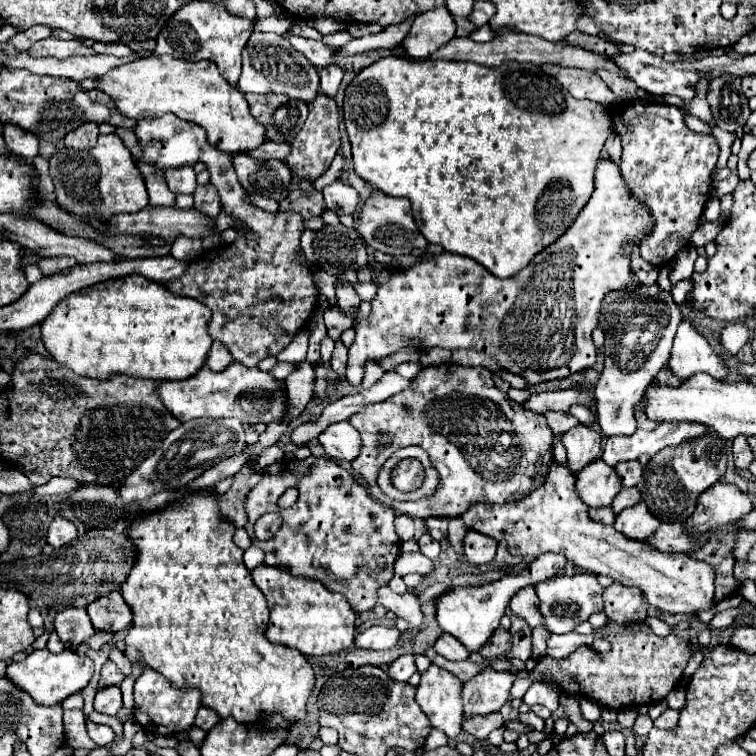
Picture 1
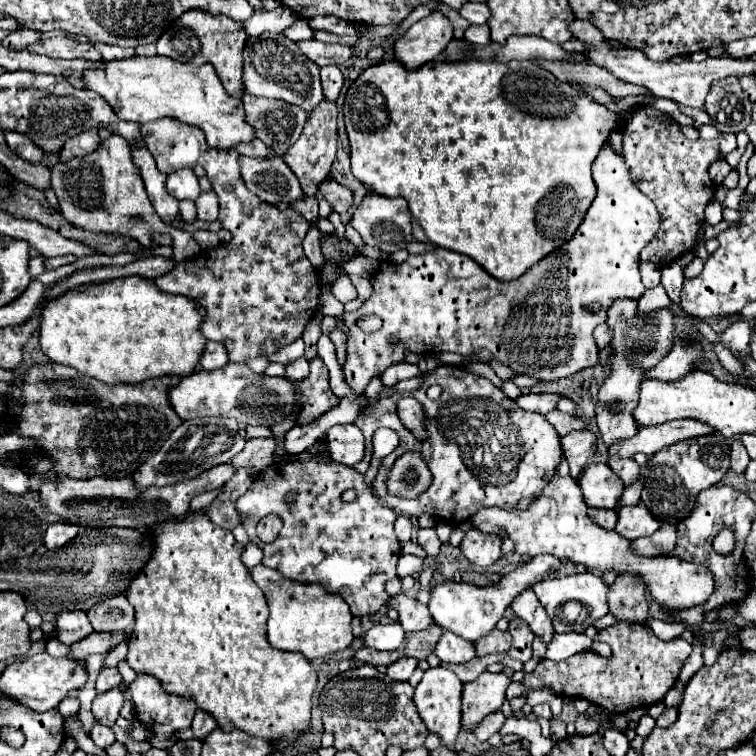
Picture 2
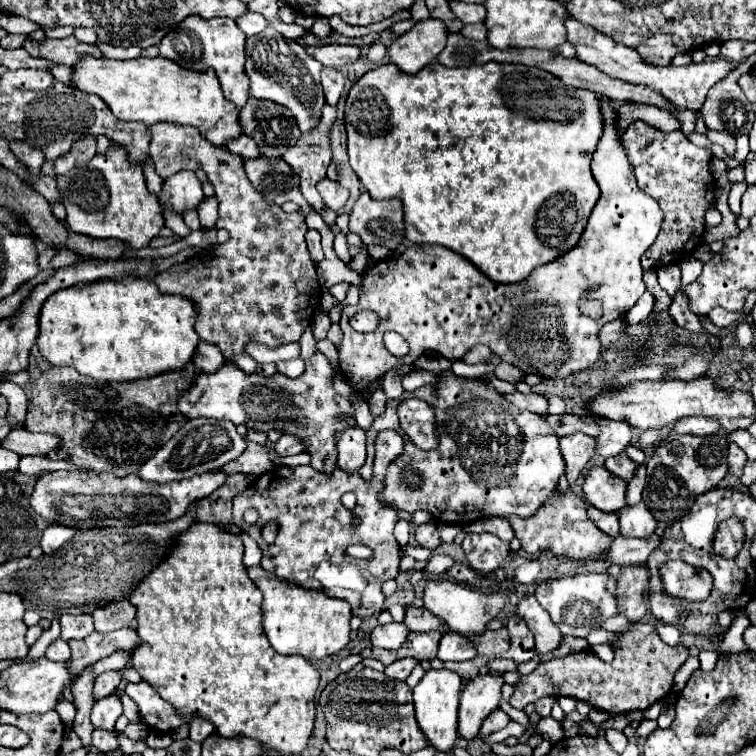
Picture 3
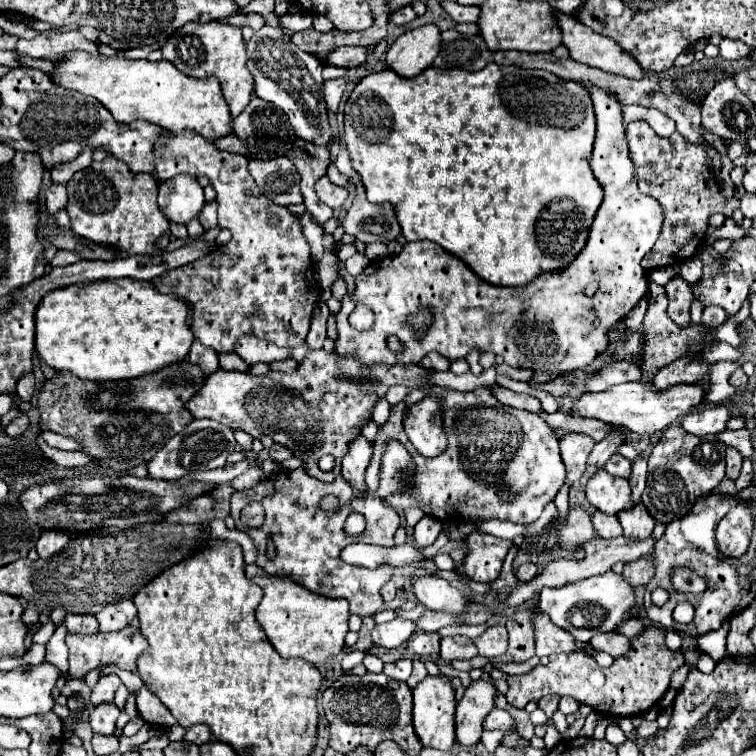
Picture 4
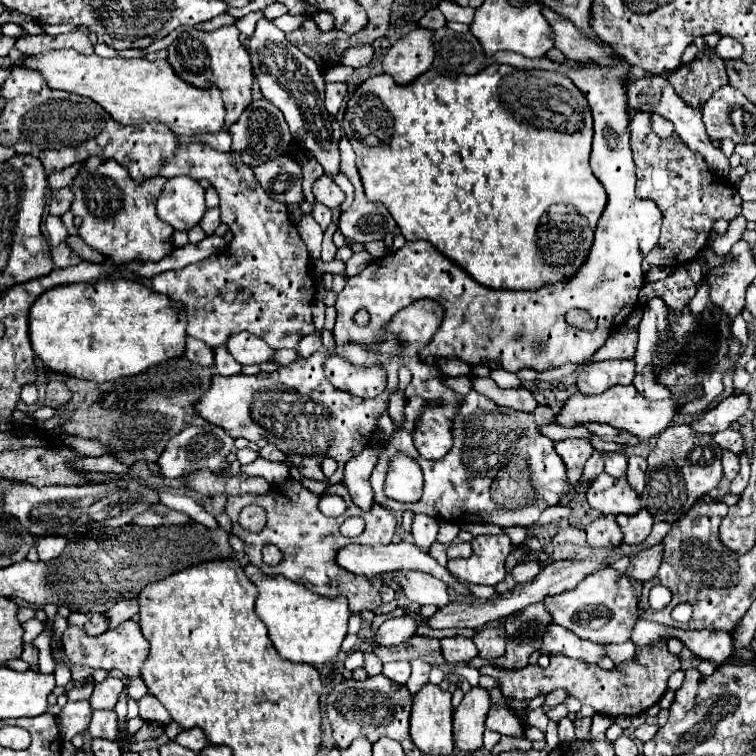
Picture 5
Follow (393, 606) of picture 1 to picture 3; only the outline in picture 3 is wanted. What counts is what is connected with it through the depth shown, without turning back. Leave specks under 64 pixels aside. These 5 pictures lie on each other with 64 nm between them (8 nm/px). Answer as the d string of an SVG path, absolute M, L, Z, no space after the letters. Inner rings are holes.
M406 606L406 620L404 620L404 624L408 624L408 628L412 632L428 632L428 630L438 630L444 624L444 620L440 620L438 616L434 616L426 608Z

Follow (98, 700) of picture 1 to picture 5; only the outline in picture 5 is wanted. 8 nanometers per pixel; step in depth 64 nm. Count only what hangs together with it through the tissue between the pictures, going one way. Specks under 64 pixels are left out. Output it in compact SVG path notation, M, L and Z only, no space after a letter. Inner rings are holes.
M96 710L92 714L90 722L90 734L92 738L106 738L106 740L118 740L118 722L116 722L116 712L104 712Z

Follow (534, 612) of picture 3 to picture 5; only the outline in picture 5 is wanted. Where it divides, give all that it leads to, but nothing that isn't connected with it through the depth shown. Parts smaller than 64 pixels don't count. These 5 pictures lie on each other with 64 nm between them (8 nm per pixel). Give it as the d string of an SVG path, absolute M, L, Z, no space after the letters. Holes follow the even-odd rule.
M552 624L550 632L542 640L542 652L544 654L564 654L568 658L586 662L586 664L598 664L606 656L606 650L602 644L582 640L574 632L568 632L566 628Z

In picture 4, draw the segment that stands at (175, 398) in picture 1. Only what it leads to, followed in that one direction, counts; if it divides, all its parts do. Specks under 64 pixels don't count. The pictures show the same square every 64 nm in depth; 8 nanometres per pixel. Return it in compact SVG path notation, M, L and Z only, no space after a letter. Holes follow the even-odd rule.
M312 350L292 374L274 372L274 376L252 376L248 372L216 370L208 376L208 384L204 384L200 396L194 396L188 402L188 408L194 418L210 418L228 424L232 430L242 430L252 438L260 438L262 434L272 436L274 442L284 444L296 458L302 460L302 466L310 476L332 482L340 476L342 458L348 454L350 444L360 436L362 424L372 416L376 400L380 396L384 398L386 390L394 384L408 384L410 388L432 394L430 376L432 372L418 364L374 364L370 368L350 354L342 356L338 352ZM342 376L378 378L378 392L368 396ZM324 454L332 454L336 458L336 468L332 472L322 472L318 468L318 460Z

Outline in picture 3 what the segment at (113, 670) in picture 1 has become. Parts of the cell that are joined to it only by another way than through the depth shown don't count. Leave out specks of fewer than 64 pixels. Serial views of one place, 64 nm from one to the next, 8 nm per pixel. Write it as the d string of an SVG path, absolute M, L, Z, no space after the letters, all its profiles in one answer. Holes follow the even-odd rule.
M104 672L104 674L100 674L96 678L96 684L94 684L94 700L110 696L116 690L118 684L120 684L120 674L118 672Z

